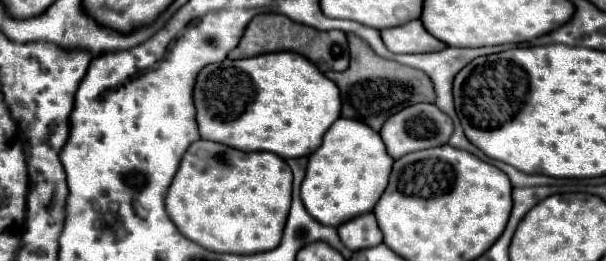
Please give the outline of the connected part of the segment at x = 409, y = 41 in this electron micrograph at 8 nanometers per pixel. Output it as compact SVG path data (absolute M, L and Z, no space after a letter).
M411 20L401 26L381 30L383 44L395 54L417 54L417 52L435 52L445 48L437 38L425 32L421 20Z

